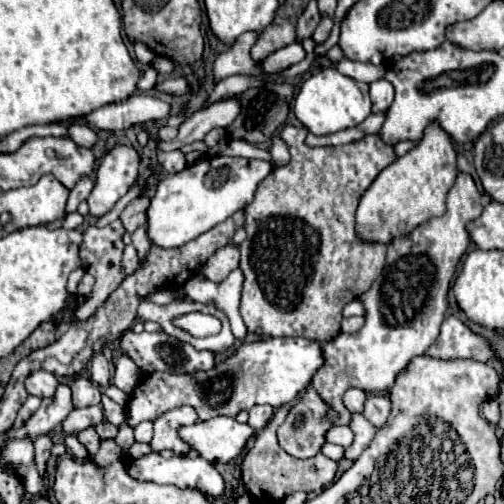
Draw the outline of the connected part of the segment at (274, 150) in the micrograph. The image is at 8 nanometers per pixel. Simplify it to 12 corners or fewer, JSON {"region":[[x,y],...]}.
{"region":[[280,136],[272,138],[270,156],[276,166],[286,166],[290,154]]}

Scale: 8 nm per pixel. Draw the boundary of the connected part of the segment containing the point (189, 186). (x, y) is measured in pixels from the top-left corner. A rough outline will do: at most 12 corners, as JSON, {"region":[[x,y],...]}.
{"region":[[210,156],[162,180],[148,238],[178,248],[254,200],[266,160]]}

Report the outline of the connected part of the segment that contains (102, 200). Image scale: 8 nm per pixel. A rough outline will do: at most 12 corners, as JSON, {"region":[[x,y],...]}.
{"region":[[114,146],[88,198],[100,218],[134,186],[138,154]]}

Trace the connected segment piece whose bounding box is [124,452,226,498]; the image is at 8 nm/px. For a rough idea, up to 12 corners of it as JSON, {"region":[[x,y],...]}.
{"region":[[204,458],[126,460],[136,480],[224,494],[222,474]]}

